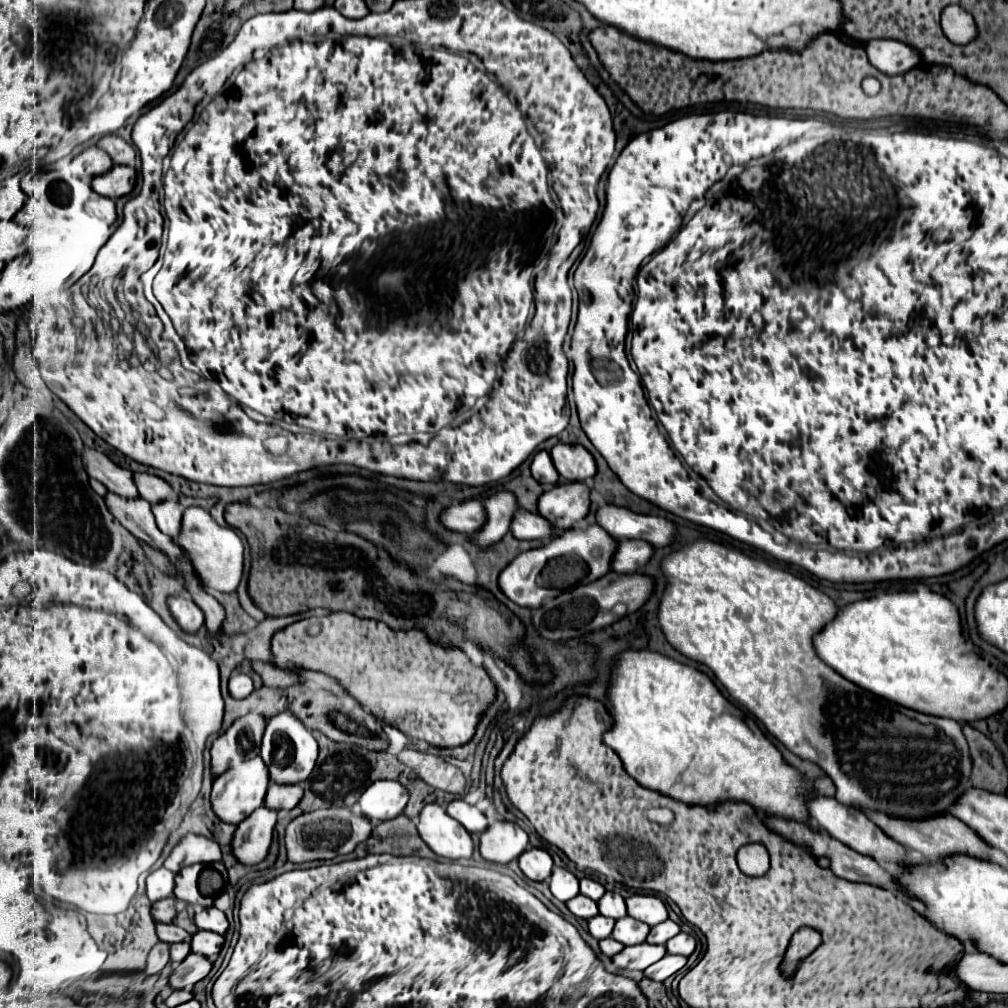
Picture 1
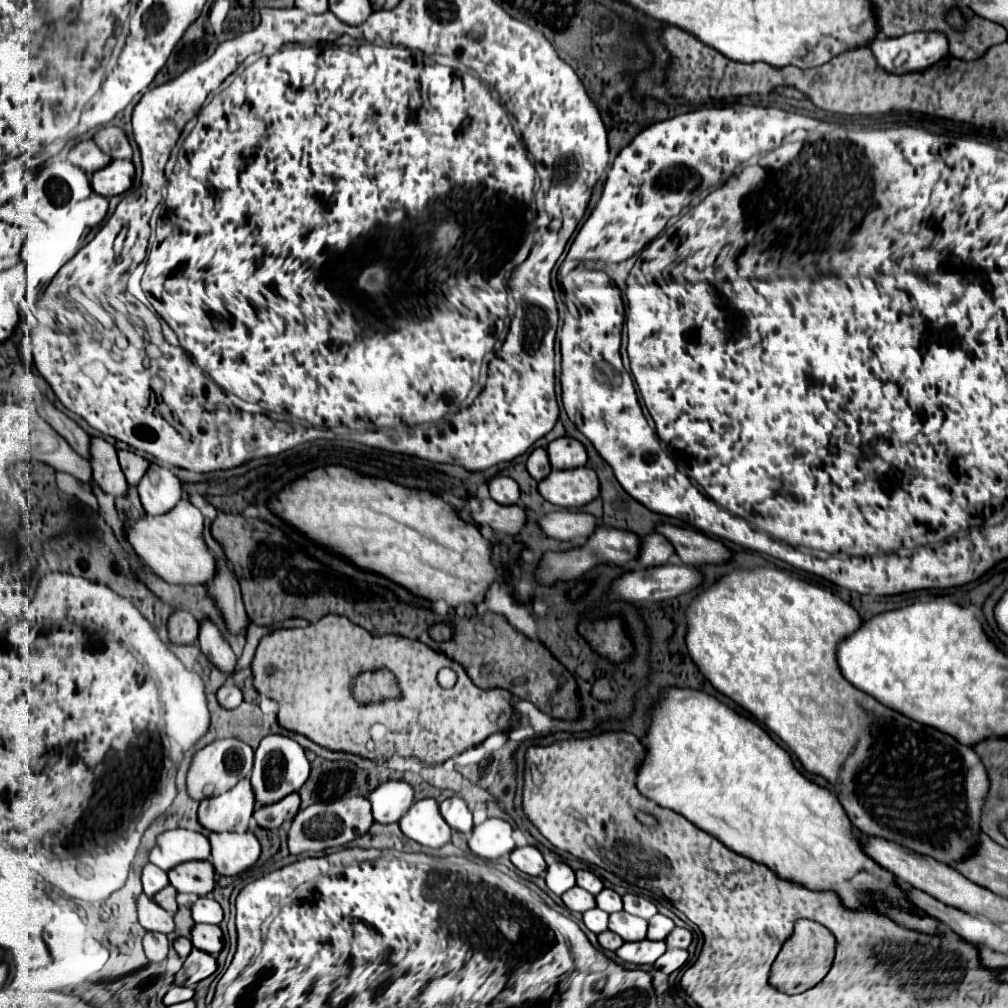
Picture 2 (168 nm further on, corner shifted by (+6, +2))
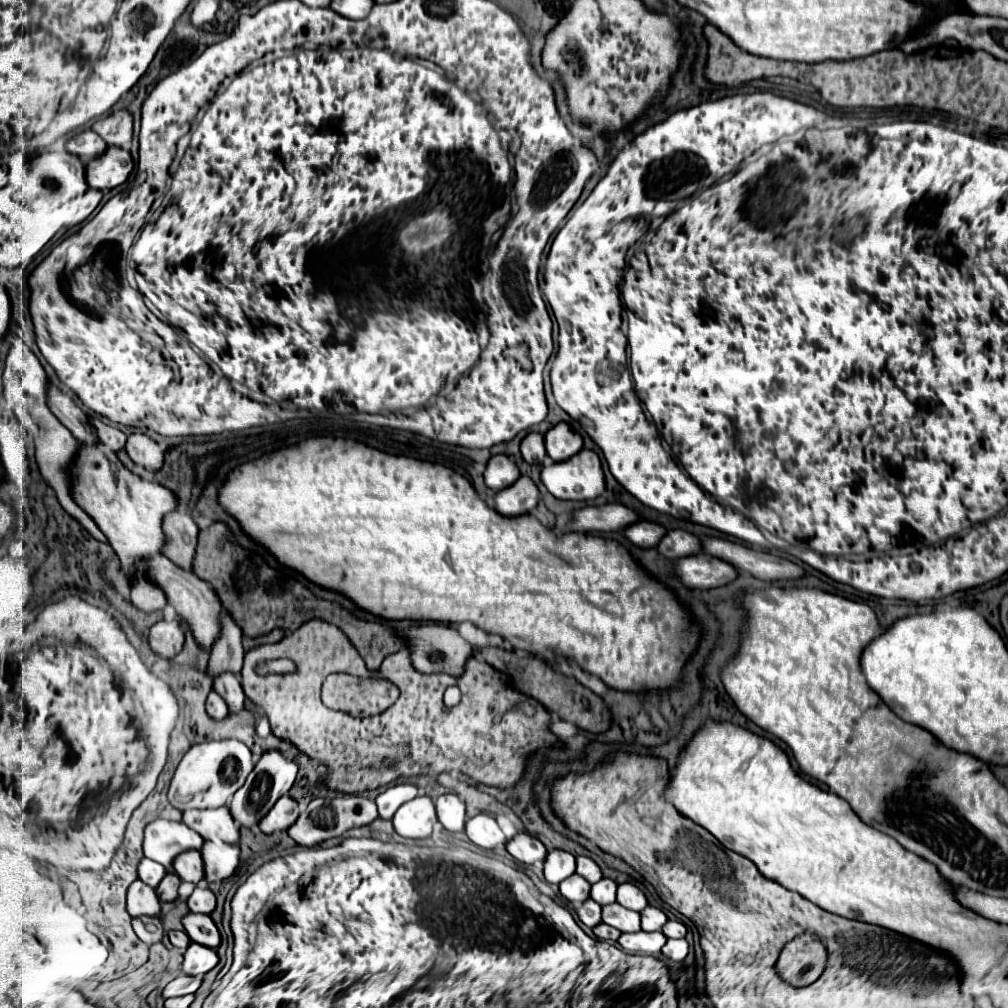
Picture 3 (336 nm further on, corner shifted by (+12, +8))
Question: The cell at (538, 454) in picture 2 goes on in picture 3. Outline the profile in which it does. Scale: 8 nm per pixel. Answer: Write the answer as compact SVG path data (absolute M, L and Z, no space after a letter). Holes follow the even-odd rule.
M529 433L521 441L521 455L527 463L541 463L545 459L545 445L541 433Z

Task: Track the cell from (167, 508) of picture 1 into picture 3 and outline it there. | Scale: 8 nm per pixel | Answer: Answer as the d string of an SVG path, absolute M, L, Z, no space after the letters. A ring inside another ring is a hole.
M145 433L129 435L129 439L127 439L127 455L133 459L133 463L141 465L143 469L151 471L153 475L157 475L163 469L163 463L165 463L161 447Z

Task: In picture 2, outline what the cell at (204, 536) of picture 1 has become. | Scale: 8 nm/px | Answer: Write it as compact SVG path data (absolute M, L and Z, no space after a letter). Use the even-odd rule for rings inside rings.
M181 497L169 513L159 517L147 517L145 513L137 521L127 523L127 541L137 557L167 583L195 585L205 583L215 575L215 557L203 541L203 515L187 497Z

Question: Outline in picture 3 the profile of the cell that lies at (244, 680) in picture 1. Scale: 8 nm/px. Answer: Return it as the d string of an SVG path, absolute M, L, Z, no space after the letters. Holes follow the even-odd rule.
M211 691L209 697L207 697L207 713L209 713L213 719L223 719L223 717L229 713L227 701L225 701L217 691Z

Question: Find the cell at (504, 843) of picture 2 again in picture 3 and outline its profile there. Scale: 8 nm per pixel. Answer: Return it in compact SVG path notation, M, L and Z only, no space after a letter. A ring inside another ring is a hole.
M479 813L479 815L471 817L471 819L467 819L465 833L477 847L487 849L487 851L495 849L497 845L505 845L507 843L507 837L503 835L501 827L487 813Z

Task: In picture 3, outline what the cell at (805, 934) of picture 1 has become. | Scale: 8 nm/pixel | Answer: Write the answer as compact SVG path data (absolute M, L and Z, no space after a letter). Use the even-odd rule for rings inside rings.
M801 933L791 939L779 953L777 973L793 987L811 985L827 965L827 947L815 933Z

